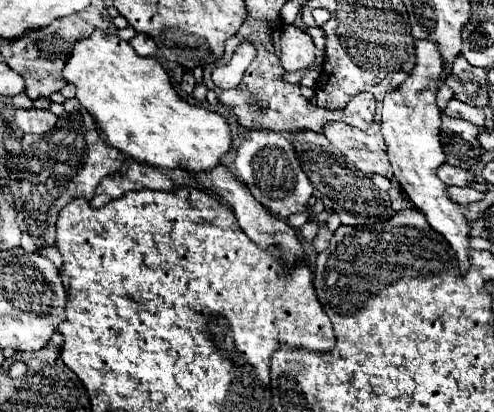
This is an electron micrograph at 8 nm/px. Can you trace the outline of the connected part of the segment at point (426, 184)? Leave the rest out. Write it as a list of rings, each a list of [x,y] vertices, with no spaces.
[[[416,41],[416,67],[412,71],[412,75],[394,91],[390,91],[384,99],[384,107],[382,107],[382,133],[386,139],[386,147],[388,147],[388,157],[392,163],[392,171],[394,171],[394,179],[400,183],[400,187],[406,191],[406,195],[410,197],[410,201],[416,205],[416,209],[420,209],[426,215],[426,221],[430,223],[430,227],[434,231],[438,231],[448,243],[450,247],[456,251],[458,257],[458,267],[462,271],[462,275],[468,273],[470,267],[470,229],[472,223],[470,219],[466,219],[466,207],[460,203],[454,203],[448,195],[448,185],[444,185],[438,177],[436,171],[440,165],[446,163],[442,145],[440,145],[440,111],[436,107],[436,77],[442,71],[442,59],[440,53],[436,49],[434,43],[430,41]]]

